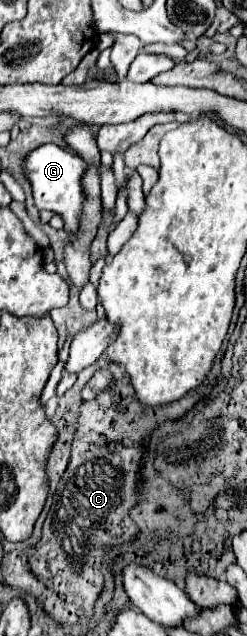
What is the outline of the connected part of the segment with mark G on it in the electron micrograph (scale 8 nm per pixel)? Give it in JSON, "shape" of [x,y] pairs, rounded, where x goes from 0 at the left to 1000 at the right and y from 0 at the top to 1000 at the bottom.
{"shape":[[[170,228],[138,234],[97,256],[97,269],[130,288],[138,303],[138,322],[146,329],[194,329],[259,344],[259,360],[283,369],[316,366],[324,357],[324,338],[332,338],[332,319],[340,319],[340,294],[332,294],[332,275],[348,272],[348,253],[324,244],[283,241],[275,234],[251,234],[235,228]]]}

